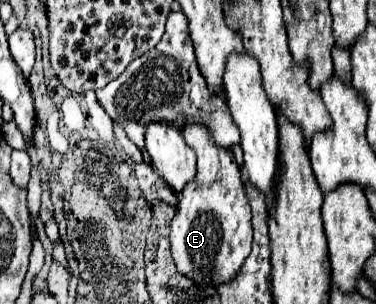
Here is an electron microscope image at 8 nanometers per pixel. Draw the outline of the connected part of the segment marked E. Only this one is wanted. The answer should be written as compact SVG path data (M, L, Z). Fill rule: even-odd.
M185 125L183 137L197 155L197 175L183 189L171 221L171 255L177 271L193 283L223 285L235 279L251 253L251 209L231 151L213 145L209 129L203 125Z

